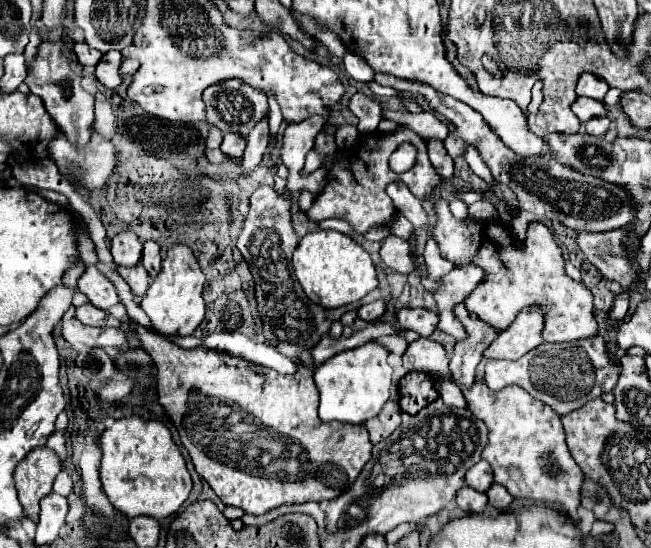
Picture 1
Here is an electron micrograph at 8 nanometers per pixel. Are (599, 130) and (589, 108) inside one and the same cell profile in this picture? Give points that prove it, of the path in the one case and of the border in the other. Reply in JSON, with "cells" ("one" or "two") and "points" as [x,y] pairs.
{"cells":"two","points":[[585,123],[596,117],[609,116]]}

